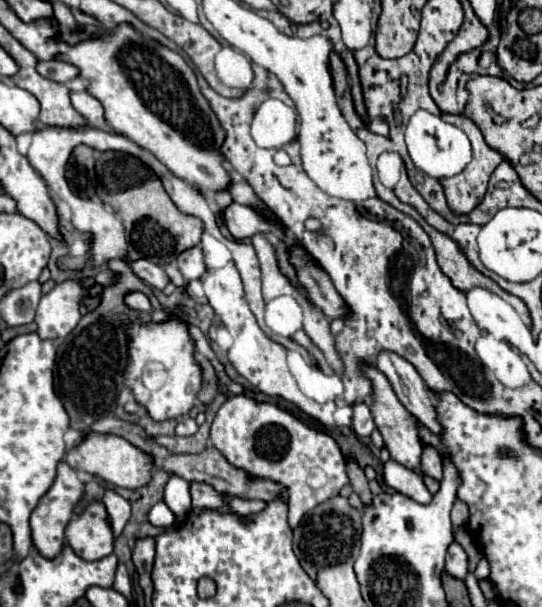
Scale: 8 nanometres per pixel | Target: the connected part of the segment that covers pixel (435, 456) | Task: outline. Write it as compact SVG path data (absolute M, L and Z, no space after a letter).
M424 445L422 473L430 475L434 479L442 479L442 457L440 457L440 453L432 445Z

